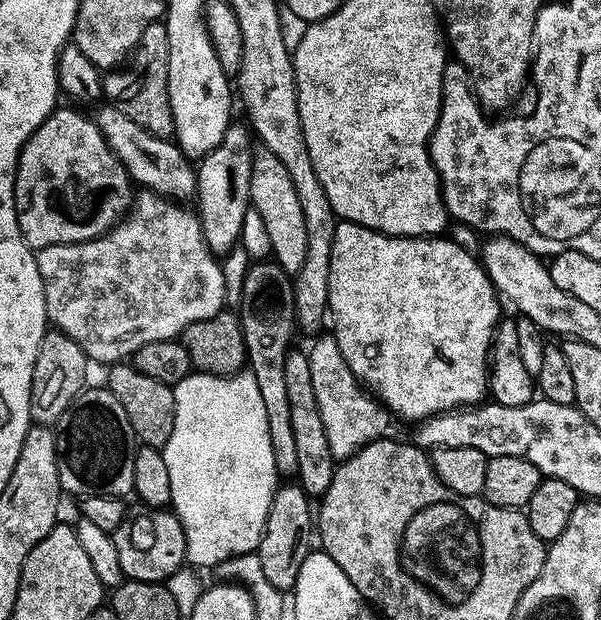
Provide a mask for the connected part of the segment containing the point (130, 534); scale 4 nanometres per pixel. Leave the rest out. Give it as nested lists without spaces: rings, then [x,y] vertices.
[[[143,509],[140,512],[140,515],[132,514],[113,533],[117,557],[121,557],[121,569],[127,579],[163,583],[184,566],[187,558],[183,526],[171,509]]]

